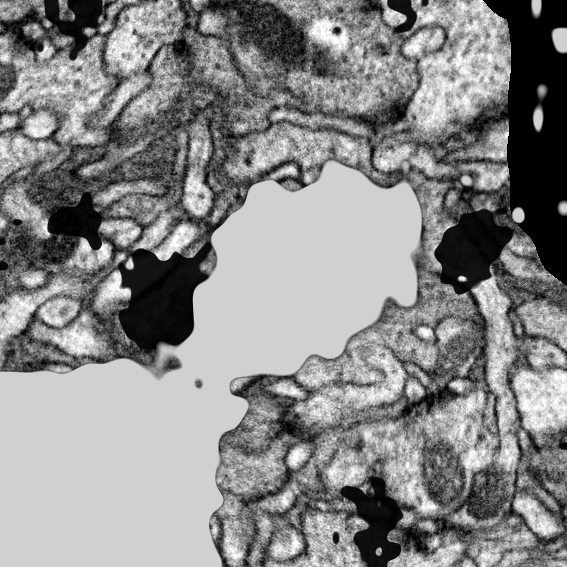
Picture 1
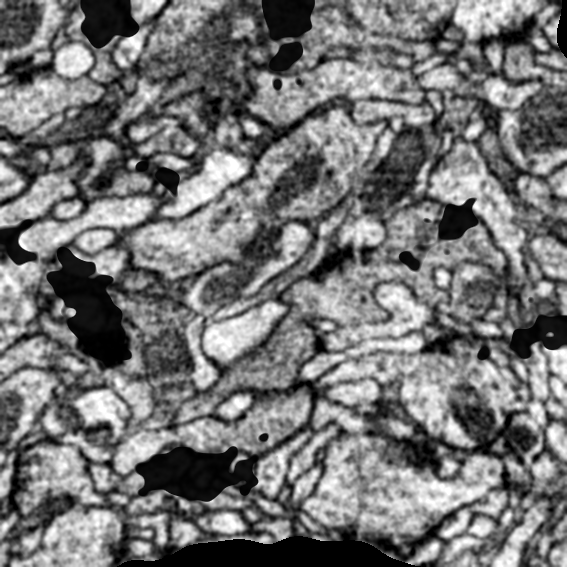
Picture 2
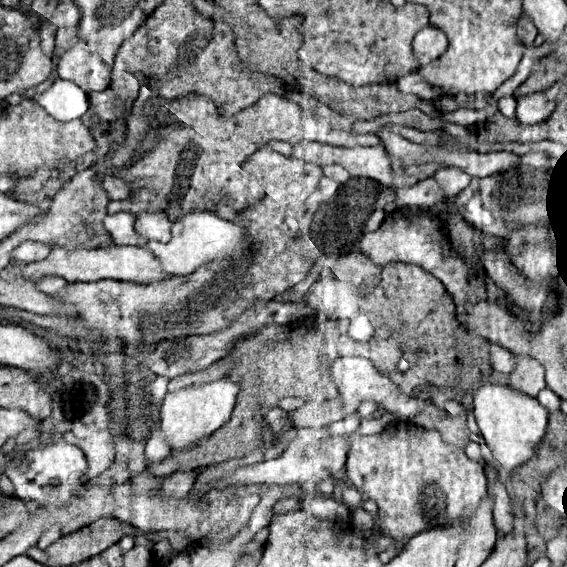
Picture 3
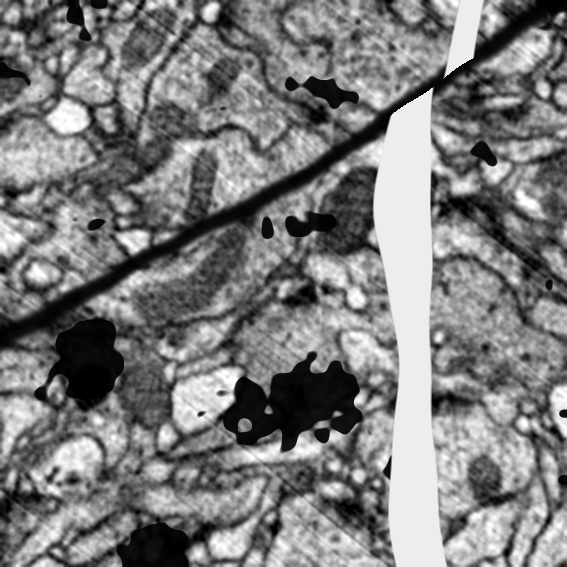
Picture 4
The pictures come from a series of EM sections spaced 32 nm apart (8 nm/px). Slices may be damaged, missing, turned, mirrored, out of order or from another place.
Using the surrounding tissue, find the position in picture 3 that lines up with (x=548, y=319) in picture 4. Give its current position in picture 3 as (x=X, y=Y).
(x=482, y=324)

